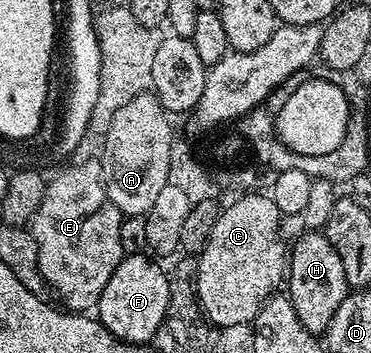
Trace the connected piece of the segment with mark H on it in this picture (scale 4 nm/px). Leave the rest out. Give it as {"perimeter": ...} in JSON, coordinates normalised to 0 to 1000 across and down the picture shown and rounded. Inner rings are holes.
{"perimeter":[[[827,649],[795,680],[792,697],[787,686],[776,708],[776,810],[779,799],[776,839],[787,850],[787,873],[798,873],[798,895],[809,895],[809,918],[819,918],[819,929],[830,929],[830,941],[860,952],[876,949],[881,929],[906,895],[906,873],[916,873],[916,861],[938,830],[927,748],[916,748],[916,725],[906,725],[906,703],[895,703],[876,660]]]}

